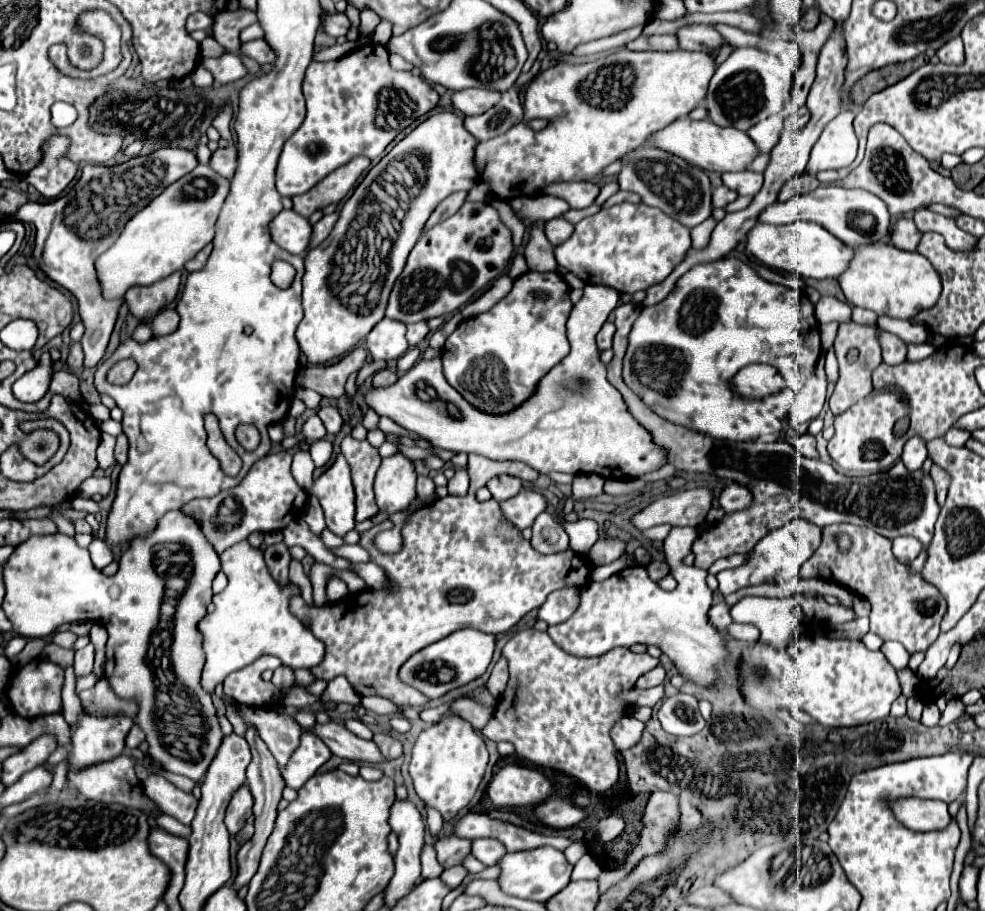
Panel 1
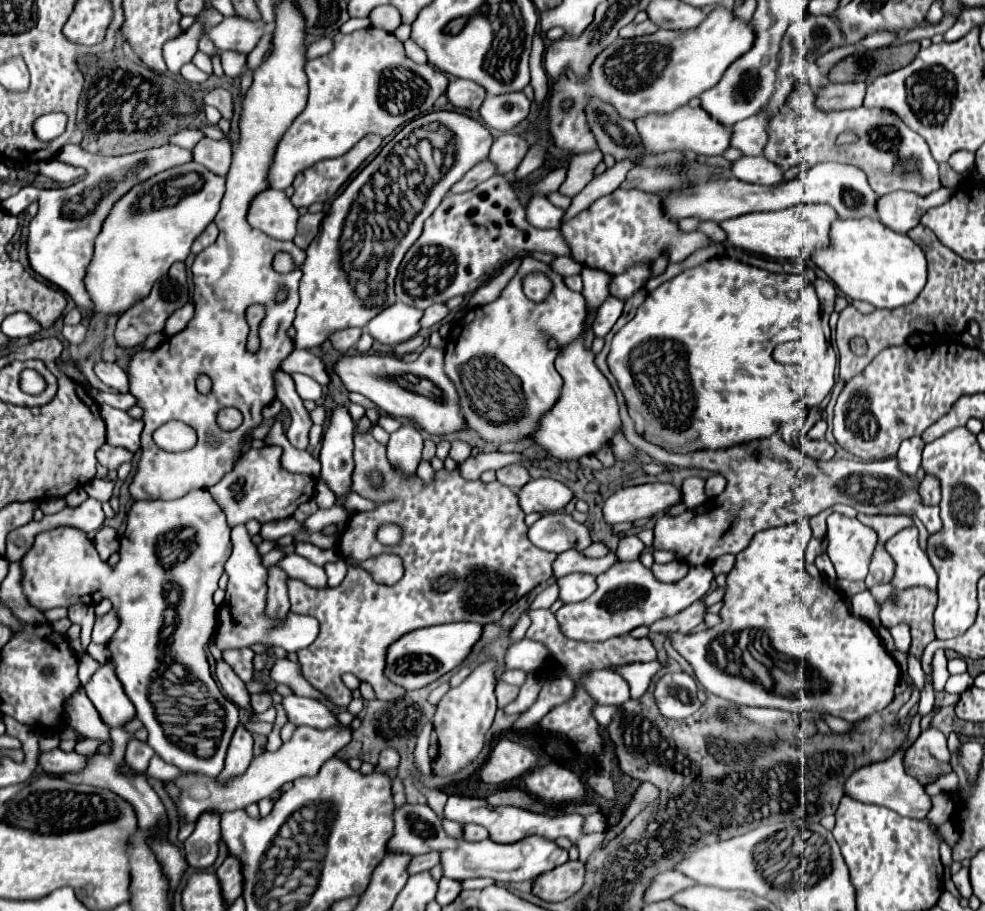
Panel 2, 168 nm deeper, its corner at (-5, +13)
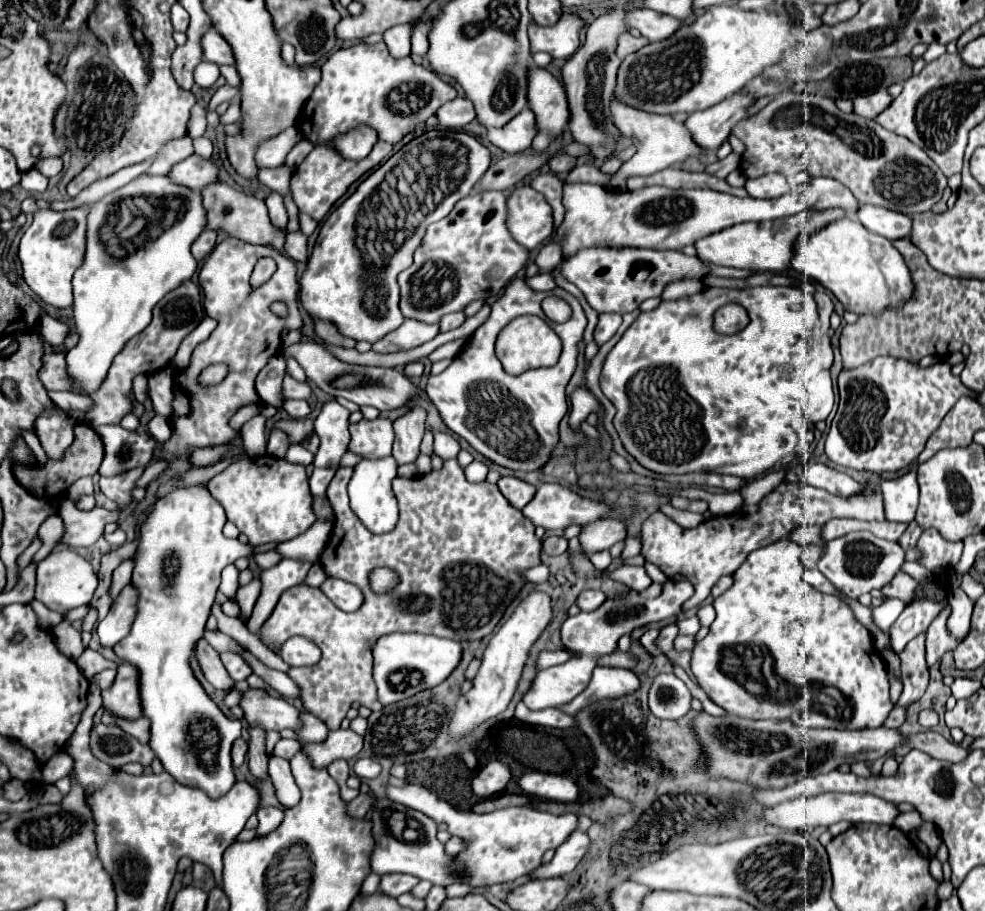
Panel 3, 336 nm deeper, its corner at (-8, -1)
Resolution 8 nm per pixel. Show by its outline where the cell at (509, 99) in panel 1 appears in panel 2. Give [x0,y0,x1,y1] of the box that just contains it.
[480,91,530,131]

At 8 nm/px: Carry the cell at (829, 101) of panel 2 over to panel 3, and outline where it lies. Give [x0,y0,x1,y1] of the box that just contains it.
[853,89,893,119]

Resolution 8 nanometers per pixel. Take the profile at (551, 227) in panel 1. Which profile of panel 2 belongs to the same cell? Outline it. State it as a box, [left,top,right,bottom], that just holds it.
[526,195,564,229]

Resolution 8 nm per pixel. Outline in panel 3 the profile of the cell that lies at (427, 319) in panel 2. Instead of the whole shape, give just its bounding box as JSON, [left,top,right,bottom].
[441,311,465,331]

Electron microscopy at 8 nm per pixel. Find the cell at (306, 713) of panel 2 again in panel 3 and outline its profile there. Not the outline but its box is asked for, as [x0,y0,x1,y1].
[239,689,299,731]

